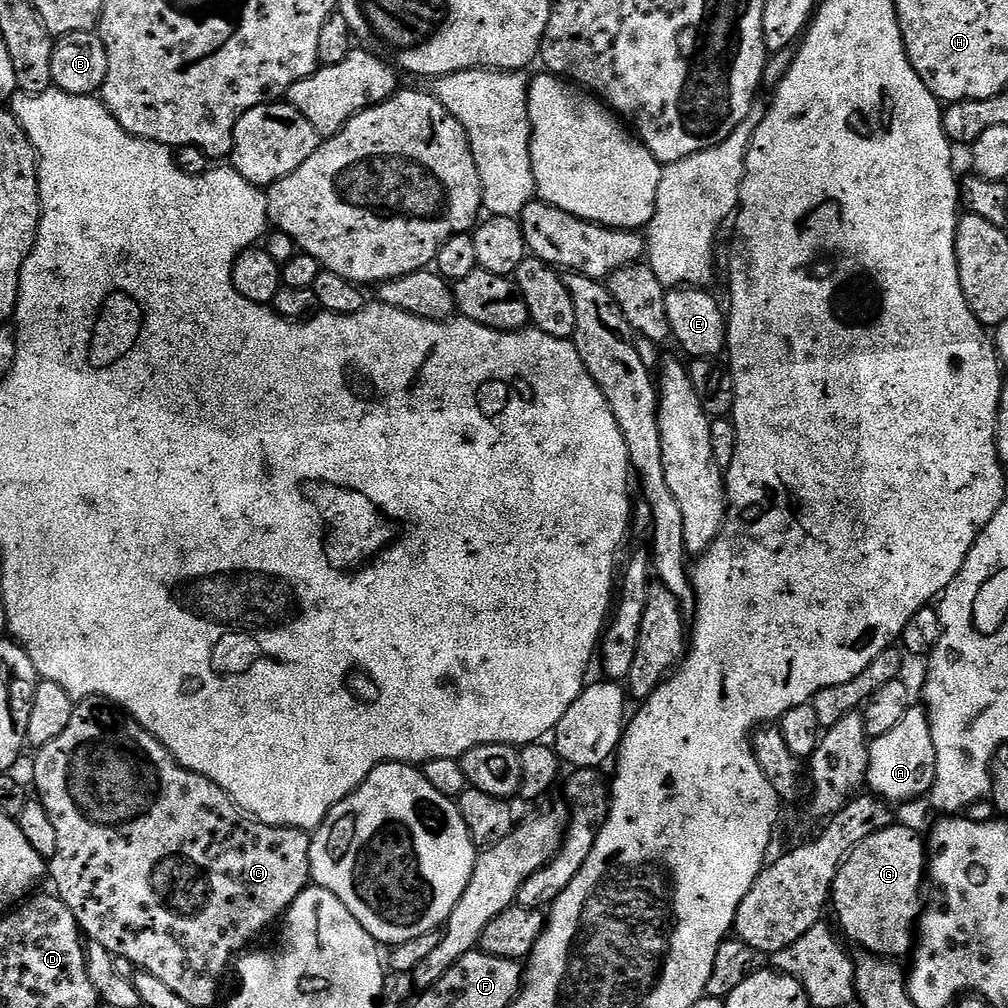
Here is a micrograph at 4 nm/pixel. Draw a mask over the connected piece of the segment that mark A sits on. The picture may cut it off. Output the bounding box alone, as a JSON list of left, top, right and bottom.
[866,706,936,806]

